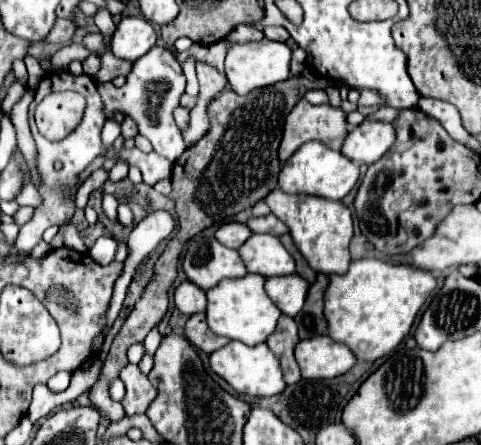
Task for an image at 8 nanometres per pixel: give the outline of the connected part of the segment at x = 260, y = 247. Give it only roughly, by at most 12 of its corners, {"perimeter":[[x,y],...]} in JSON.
{"perimeter":[[251,234],[237,252],[265,278],[295,272],[273,234]]}

